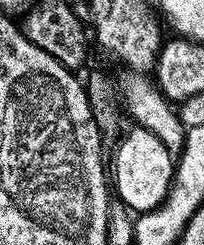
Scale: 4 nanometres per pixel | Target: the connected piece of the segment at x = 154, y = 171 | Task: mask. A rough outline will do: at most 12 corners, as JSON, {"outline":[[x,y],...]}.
{"outline":[[131,127],[109,161],[114,194],[132,214],[167,198],[176,158]]}

